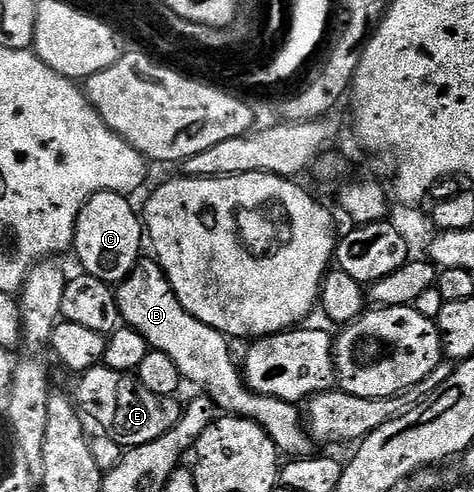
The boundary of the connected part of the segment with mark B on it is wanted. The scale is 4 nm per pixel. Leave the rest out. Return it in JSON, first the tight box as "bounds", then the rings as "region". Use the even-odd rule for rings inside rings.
{"bounds":[115,259,313,458],"region":[[[140,259],[134,270],[117,285],[115,297],[119,303],[122,323],[137,330],[137,334],[145,338],[148,349],[169,354],[180,377],[186,383],[188,380],[189,383],[196,384],[199,390],[210,396],[220,413],[244,416],[257,422],[265,430],[265,434],[273,438],[280,453],[288,457],[302,458],[312,455],[313,440],[308,429],[301,423],[300,409],[275,396],[262,396],[248,388],[240,365],[237,360],[235,364],[235,356],[231,353],[232,341],[223,333],[205,326],[205,322],[193,318],[193,314],[189,314],[185,306],[181,306],[158,260]]]}

